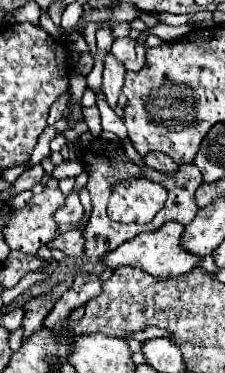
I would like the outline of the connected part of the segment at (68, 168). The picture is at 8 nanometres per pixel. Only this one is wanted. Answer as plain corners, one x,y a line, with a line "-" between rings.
63,161
61,165
57,165
51,173
53,179
65,179
65,177
75,177
79,175
79,171
83,171
83,165
79,161

